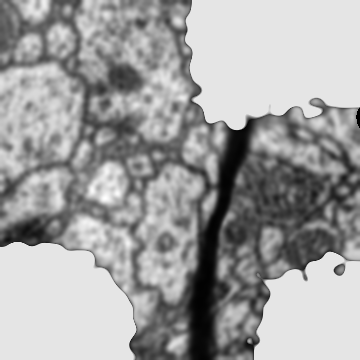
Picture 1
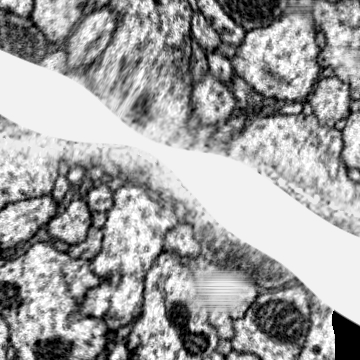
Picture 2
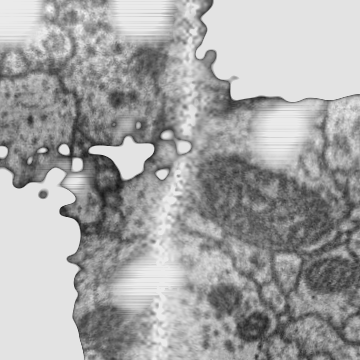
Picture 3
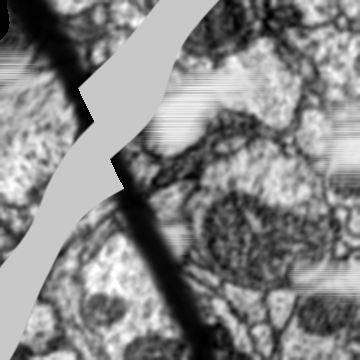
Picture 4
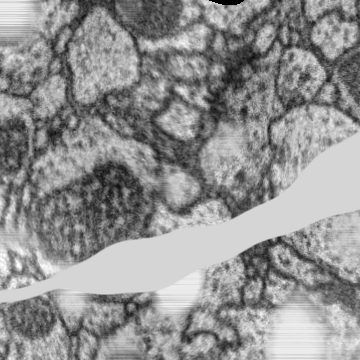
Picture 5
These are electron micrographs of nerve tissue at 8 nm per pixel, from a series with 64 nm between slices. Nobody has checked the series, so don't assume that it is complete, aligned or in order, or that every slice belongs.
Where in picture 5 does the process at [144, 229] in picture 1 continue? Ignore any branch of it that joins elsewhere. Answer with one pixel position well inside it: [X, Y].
[212, 274]

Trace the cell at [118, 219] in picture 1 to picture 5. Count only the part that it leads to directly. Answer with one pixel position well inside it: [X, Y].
[253, 292]

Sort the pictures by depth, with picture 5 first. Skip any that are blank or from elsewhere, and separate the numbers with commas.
5, 4, 3, 2, 1

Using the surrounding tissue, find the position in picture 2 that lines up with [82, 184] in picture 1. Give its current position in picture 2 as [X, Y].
[52, 219]

